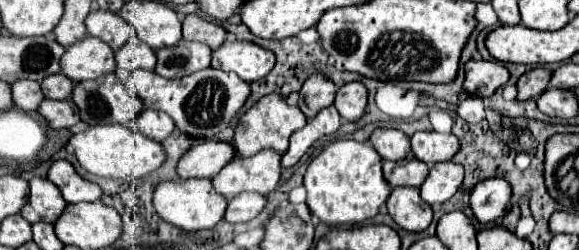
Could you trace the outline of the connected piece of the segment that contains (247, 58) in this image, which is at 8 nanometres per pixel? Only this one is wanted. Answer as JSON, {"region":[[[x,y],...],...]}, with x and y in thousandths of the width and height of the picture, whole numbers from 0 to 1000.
{"region":[[[394,160],[377,200],[366,208],[366,264],[408,288],[425,328],[453,320],[477,256],[477,224],[470,200],[453,192],[439,168]]]}

